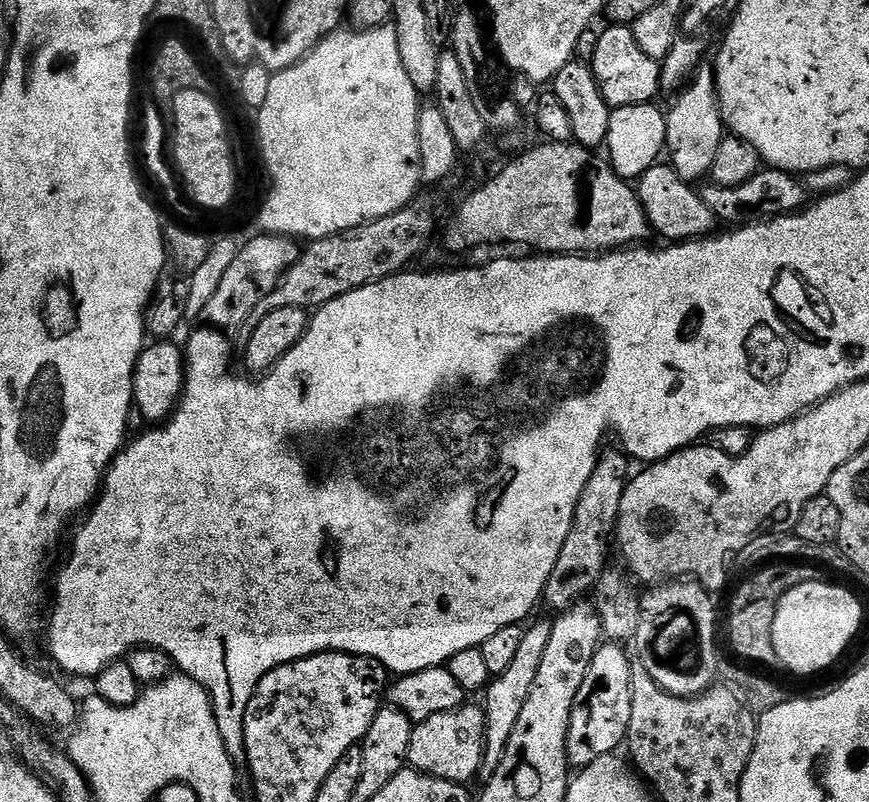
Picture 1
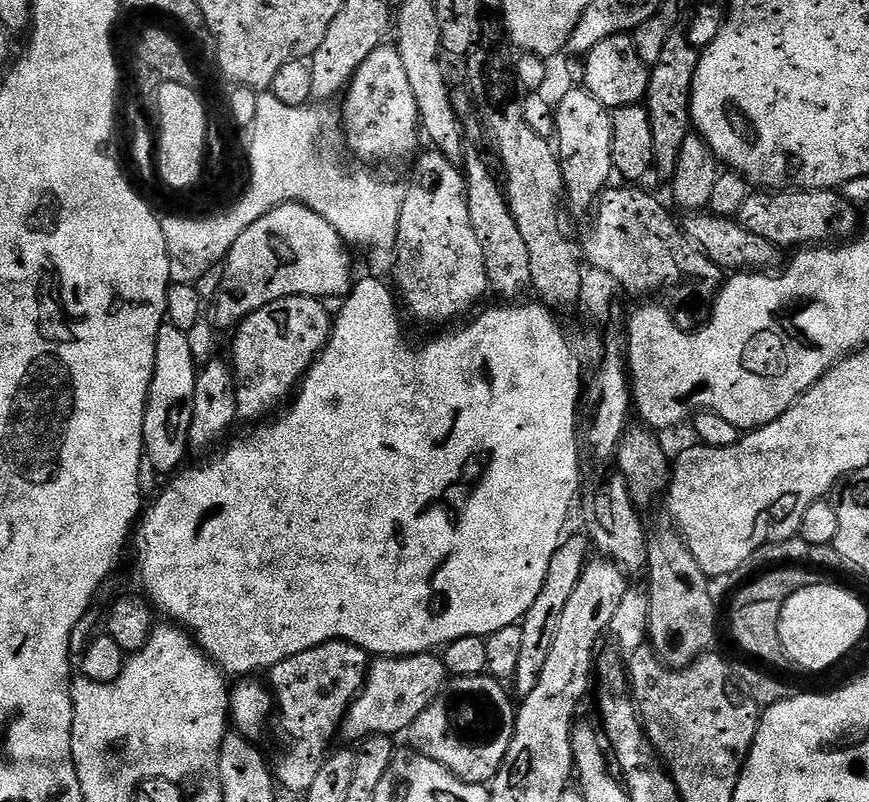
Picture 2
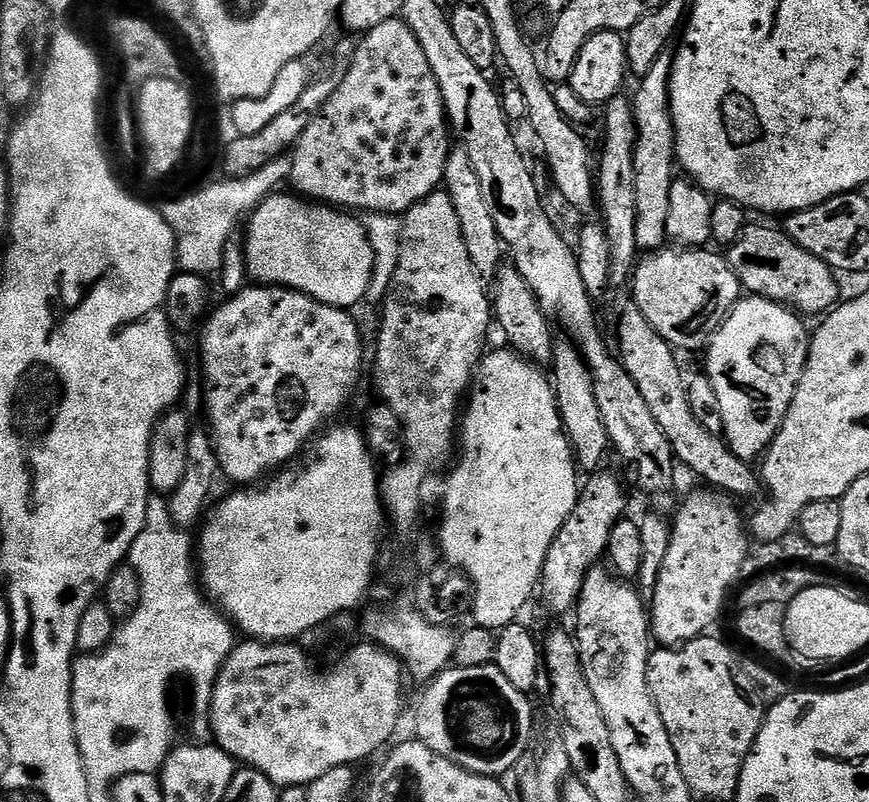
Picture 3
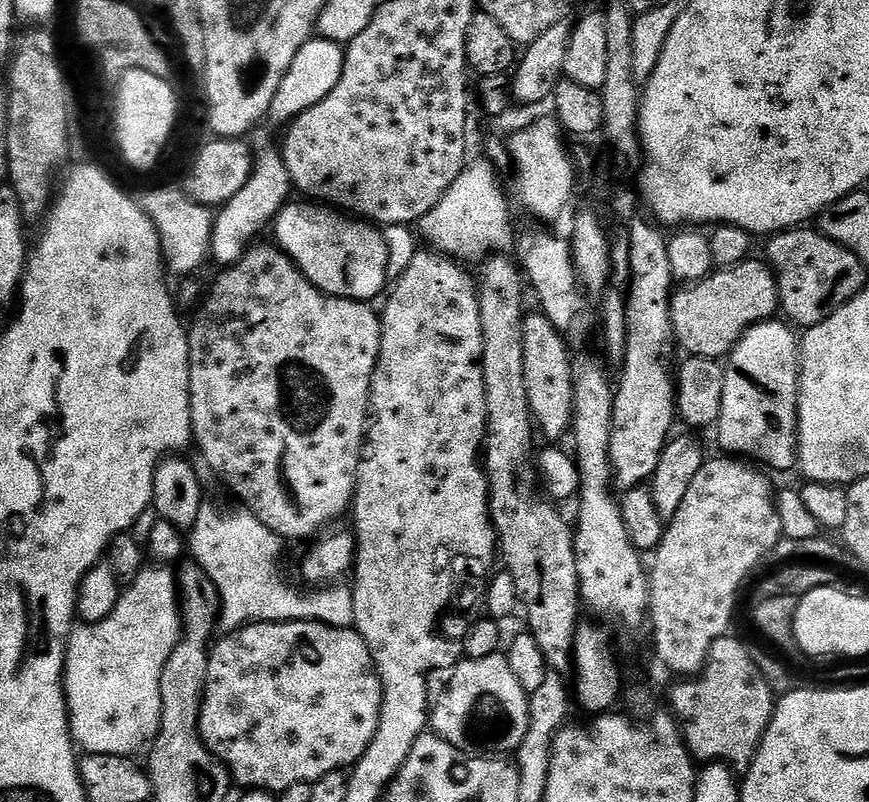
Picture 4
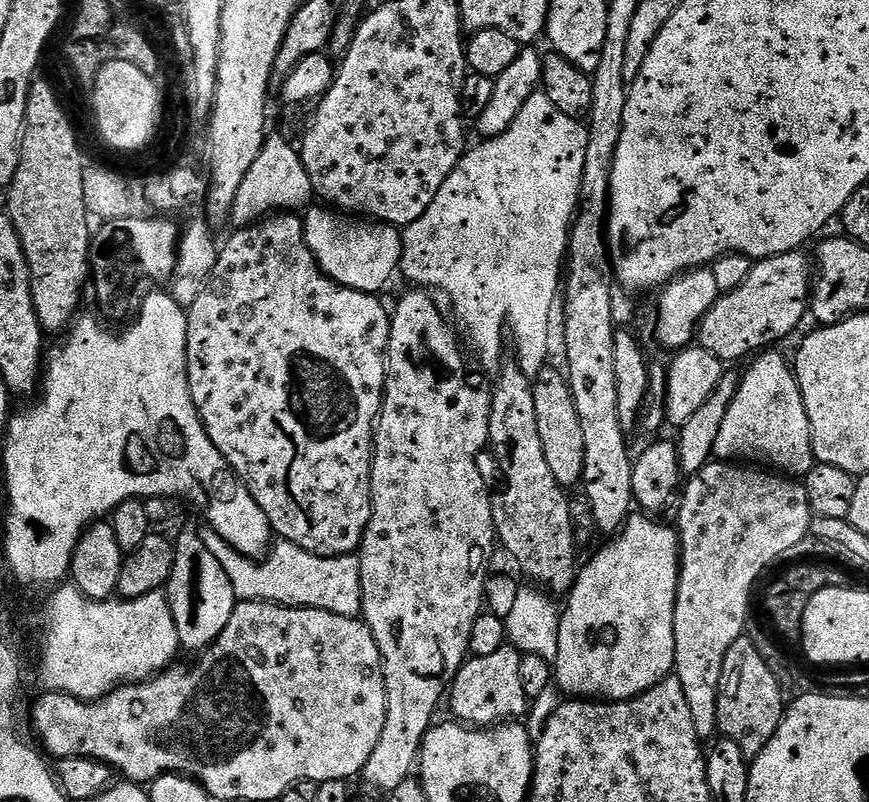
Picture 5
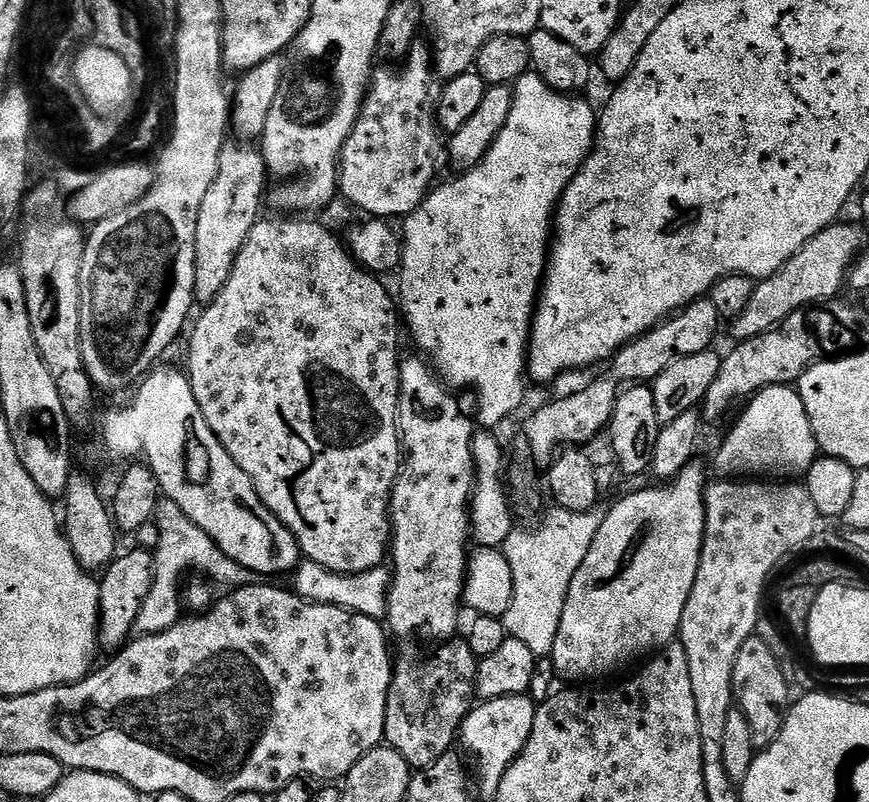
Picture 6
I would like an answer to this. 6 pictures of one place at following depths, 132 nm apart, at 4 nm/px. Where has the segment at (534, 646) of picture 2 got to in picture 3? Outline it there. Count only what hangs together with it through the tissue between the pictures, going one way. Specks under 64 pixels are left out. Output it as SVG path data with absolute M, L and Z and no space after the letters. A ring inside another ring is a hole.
M604 471L587 477L588 485L579 489L570 518L566 518L554 542L550 542L540 575L538 596L544 599L545 606L552 612L571 613L575 609L586 574L591 568L597 567L600 556L602 558L607 553L610 530L614 530L614 526L625 515L624 488L614 473Z

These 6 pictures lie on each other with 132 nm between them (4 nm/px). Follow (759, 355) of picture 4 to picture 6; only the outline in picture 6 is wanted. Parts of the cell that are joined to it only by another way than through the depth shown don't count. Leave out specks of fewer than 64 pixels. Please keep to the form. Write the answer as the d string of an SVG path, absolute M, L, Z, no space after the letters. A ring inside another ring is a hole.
M776 384L747 401L744 413L716 452L716 476L737 478L803 478L816 460L818 449L806 406L795 387Z

